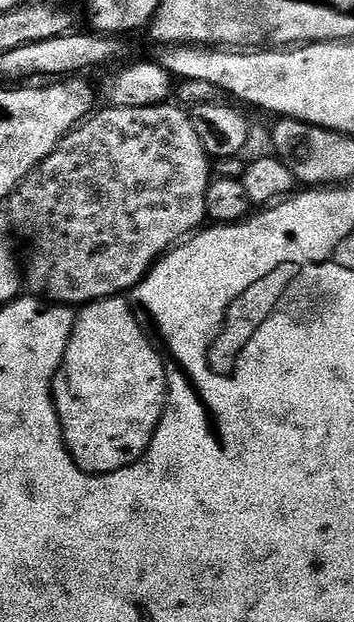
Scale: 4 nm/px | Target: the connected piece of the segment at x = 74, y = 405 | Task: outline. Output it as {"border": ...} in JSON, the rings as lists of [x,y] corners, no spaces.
{"border":[[[114,297],[112,299],[96,299],[93,303],[84,304],[76,312],[73,321],[73,332],[67,345],[67,353],[59,365],[59,369],[53,378],[53,404],[57,410],[57,416],[61,422],[61,432],[65,438],[65,447],[69,450],[69,456],[76,461],[80,471],[86,471],[89,475],[106,475],[115,473],[132,463],[141,462],[145,451],[151,445],[151,437],[155,437],[155,429],[165,412],[165,405],[169,398],[169,386],[167,385],[167,373],[165,372],[165,362],[162,361],[160,353],[149,334],[141,322],[137,320],[137,313],[134,304],[125,297]]]}

